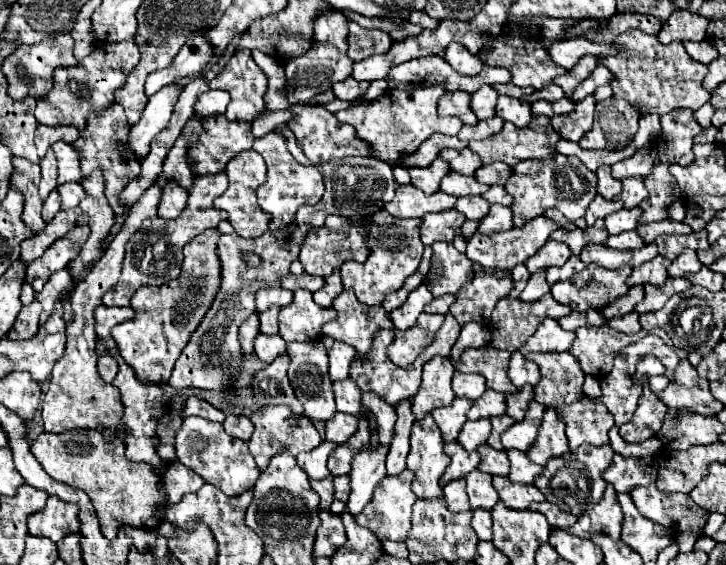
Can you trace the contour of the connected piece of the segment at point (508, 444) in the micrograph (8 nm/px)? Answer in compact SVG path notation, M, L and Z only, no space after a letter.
M530 402L530 408L526 412L526 418L522 422L516 422L512 428L508 428L502 436L504 450L520 450L528 454L528 448L536 442L536 432L540 428L540 420L544 414L544 406L538 402Z

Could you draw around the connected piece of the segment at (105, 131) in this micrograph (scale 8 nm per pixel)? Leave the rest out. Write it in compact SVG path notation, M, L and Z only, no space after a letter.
M112 104L102 114L94 114L88 118L88 124L84 130L80 130L80 138L74 142L78 150L82 150L82 172L84 178L88 178L96 168L102 170L104 182L106 182L106 196L110 206L114 208L116 216L124 216L128 208L120 204L120 192L126 188L128 182L132 182L140 174L140 162L136 160L134 152L128 148L128 122L124 116L124 110L120 104Z

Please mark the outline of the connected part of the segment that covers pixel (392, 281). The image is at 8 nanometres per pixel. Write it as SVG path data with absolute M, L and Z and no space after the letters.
M384 208L380 212L374 212L374 216L368 216L368 260L366 262L344 262L340 272L342 272L342 284L344 288L352 288L356 298L362 304L368 306L380 306L382 300L390 294L396 292L400 286L404 286L404 280L412 276L422 260L422 250L424 244L420 244L420 220L402 220L396 218Z

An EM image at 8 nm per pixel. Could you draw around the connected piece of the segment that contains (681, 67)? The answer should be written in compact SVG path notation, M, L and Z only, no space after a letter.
M628 30L616 38L616 42L624 42L628 50L608 56L600 60L612 74L612 90L616 98L628 100L640 114L656 112L660 116L672 112L674 108L690 108L698 110L704 102L710 100L710 94L702 88L702 78L706 76L708 68L696 60L692 60L682 42L660 44L656 36L648 36L640 30Z

